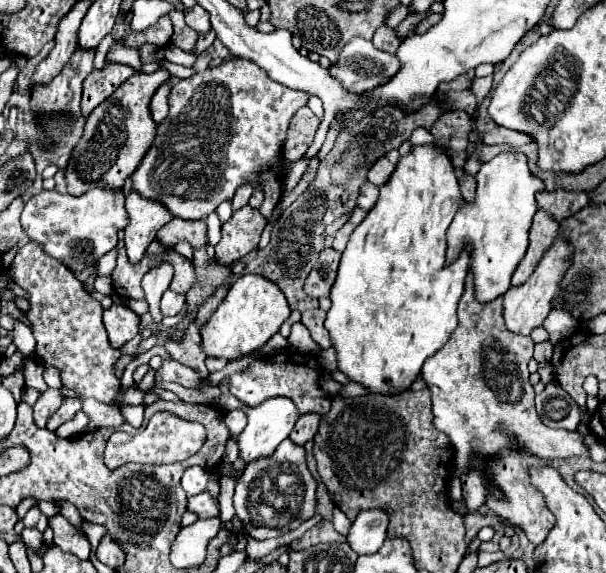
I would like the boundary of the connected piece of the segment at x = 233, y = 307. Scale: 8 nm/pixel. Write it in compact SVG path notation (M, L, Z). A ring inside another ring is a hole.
M244 274L230 286L228 296L202 328L202 348L206 356L226 360L238 358L264 346L280 330L282 322L288 316L290 306L286 302L286 296L278 286L274 286L274 282L264 280L264 276L258 274Z

